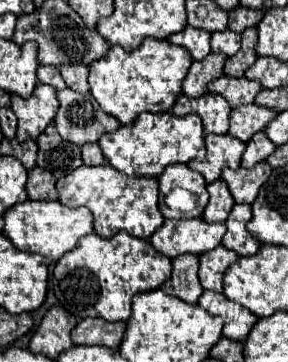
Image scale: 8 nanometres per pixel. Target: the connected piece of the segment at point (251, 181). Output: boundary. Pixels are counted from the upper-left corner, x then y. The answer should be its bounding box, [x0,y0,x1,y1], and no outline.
[222,161,272,203]

